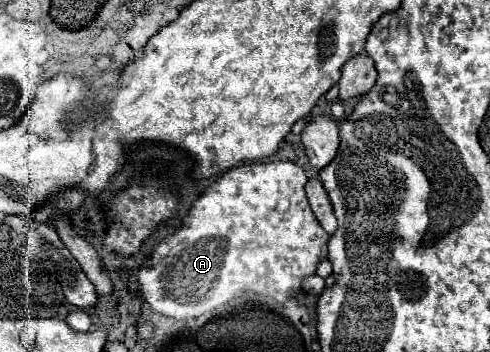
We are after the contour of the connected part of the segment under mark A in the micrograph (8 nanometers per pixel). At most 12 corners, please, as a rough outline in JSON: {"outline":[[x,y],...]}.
{"outline":[[303,168],[227,170],[135,292],[195,320],[279,304],[327,258]]}

